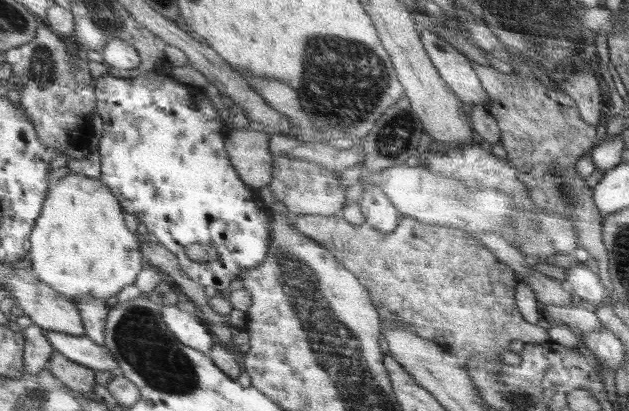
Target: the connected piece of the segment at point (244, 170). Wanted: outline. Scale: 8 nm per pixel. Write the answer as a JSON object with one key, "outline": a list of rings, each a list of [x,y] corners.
{"outline":[[[229,130],[227,154],[238,175],[257,190],[271,182],[270,135],[264,131]]]}

